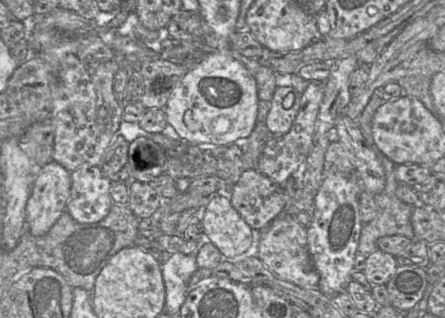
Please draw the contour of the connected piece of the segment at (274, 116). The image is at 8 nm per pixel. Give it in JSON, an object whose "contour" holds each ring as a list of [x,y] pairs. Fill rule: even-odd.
{"contour":[[[276,87],[266,118],[266,126],[272,135],[283,134],[289,131],[299,111],[300,101],[301,94],[296,92],[293,87]],[[288,93],[294,94],[295,101],[291,108],[284,109],[282,101]]]}

